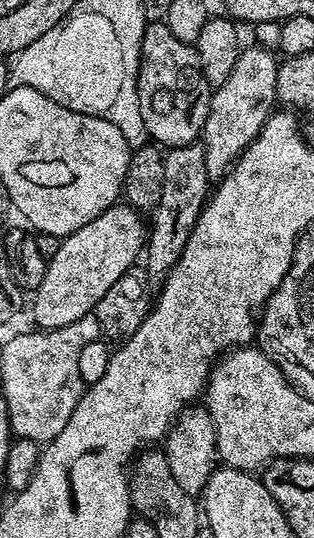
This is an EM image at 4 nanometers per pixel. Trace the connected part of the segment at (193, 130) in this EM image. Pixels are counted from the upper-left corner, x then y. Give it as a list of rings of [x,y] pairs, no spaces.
[[[166,22],[148,23],[141,38],[137,78],[137,98],[148,137],[164,149],[196,143],[203,134],[212,91],[194,47],[176,38]]]

